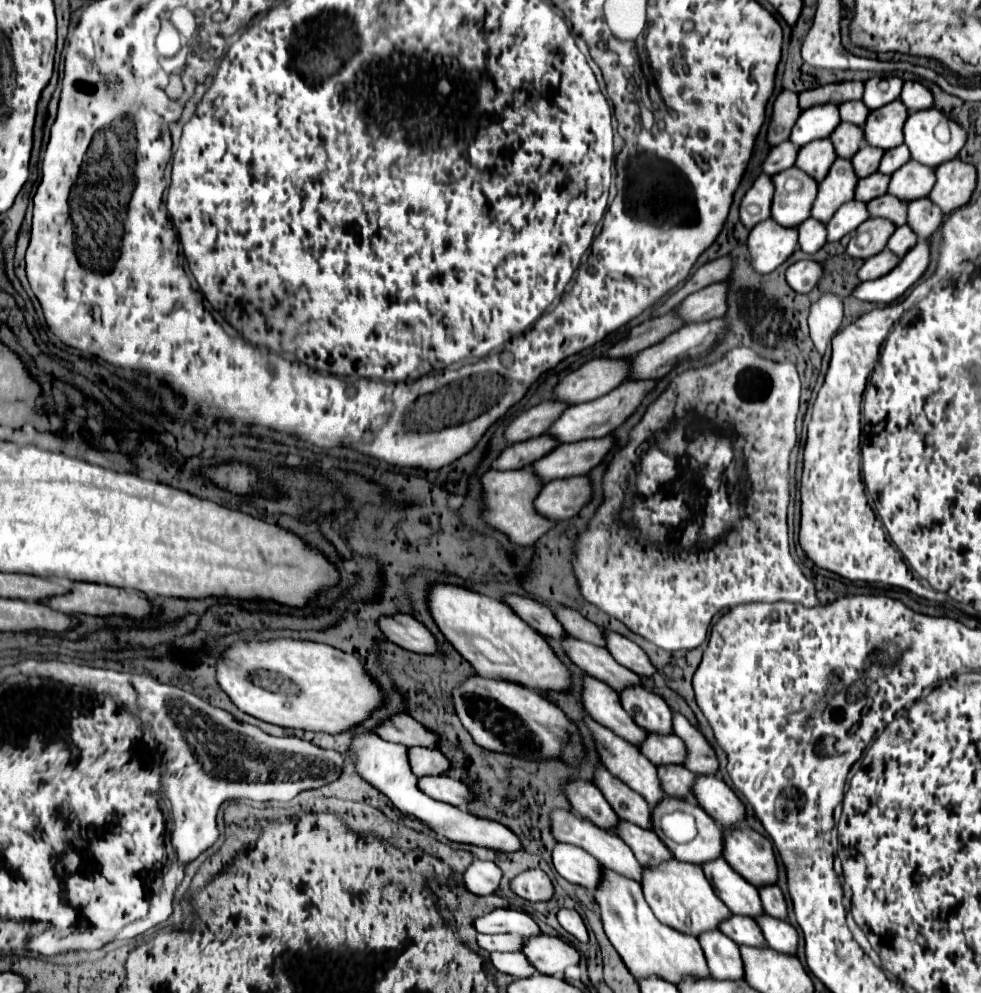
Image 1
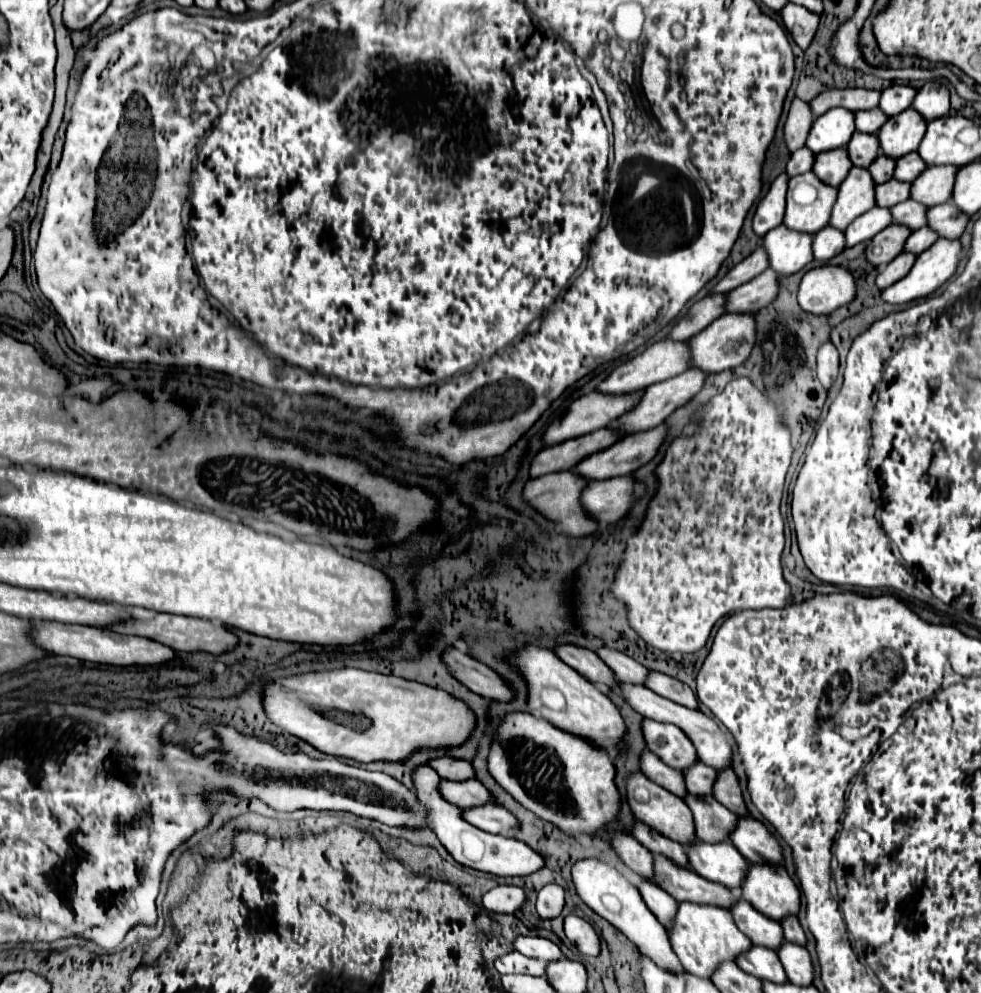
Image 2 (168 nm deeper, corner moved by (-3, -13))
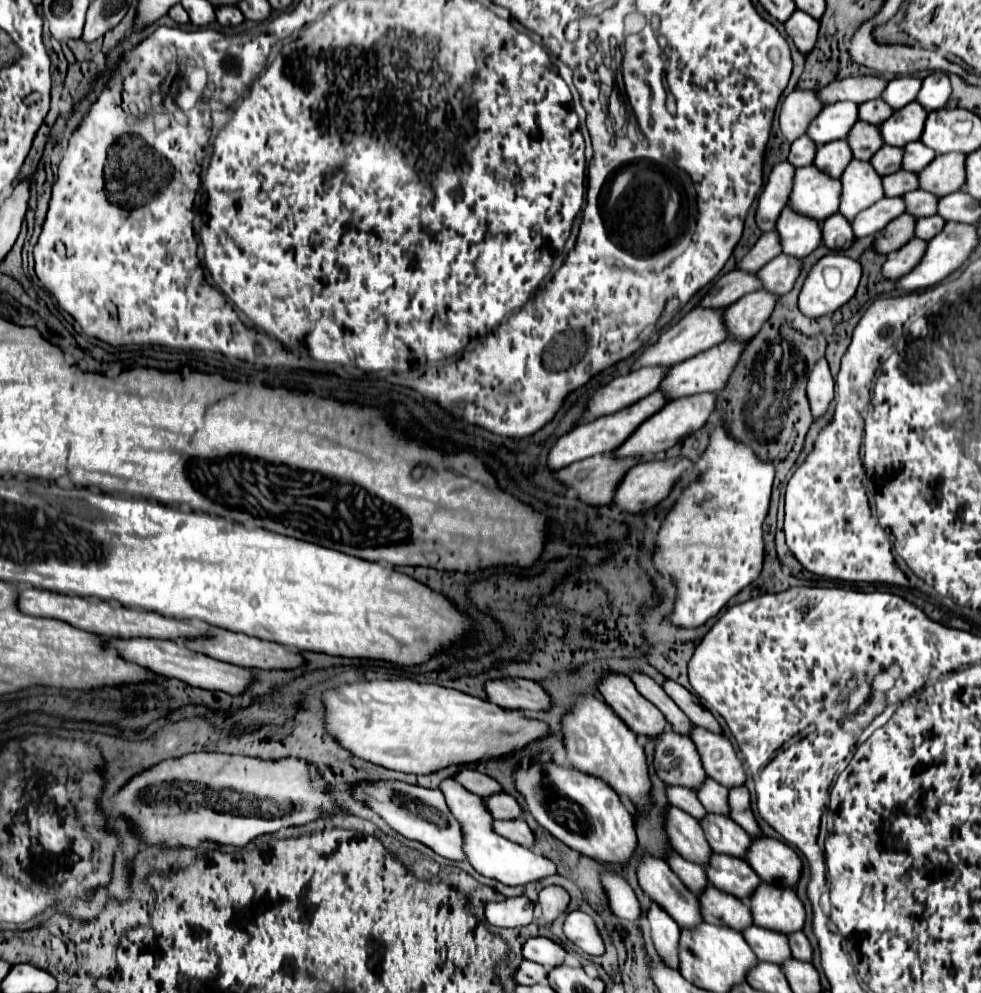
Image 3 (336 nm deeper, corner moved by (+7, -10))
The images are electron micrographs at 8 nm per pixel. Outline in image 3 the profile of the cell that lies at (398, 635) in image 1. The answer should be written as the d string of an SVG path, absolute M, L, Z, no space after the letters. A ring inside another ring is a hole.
M499 678L483 684L487 700L505 710L545 710L549 706L547 694L525 678Z

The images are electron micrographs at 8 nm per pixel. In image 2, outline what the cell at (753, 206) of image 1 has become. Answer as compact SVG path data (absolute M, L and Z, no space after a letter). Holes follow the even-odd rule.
M781 173L773 181L769 193L757 205L757 211L755 211L755 217L753 217L753 231L759 237L763 237L767 231L771 231L771 229L775 229L777 225L783 223L787 183L789 183L789 175L787 173Z

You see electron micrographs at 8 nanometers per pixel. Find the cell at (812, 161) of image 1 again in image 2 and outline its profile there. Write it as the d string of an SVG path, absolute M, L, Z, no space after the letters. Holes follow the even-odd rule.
M833 149L833 151L823 151L815 157L813 171L819 175L821 181L825 181L831 187L839 187L841 181L847 177L851 171L853 163L849 159L847 149Z

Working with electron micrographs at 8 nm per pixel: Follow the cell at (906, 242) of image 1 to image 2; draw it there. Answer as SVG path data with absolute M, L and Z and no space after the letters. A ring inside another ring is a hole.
M929 227L917 229L917 231L913 231L911 237L907 239L907 243L905 243L905 251L911 251L911 253L919 255L919 253L923 253L925 249L929 249L931 243L937 241L937 237L939 237L939 235L937 235L933 229L929 229Z

